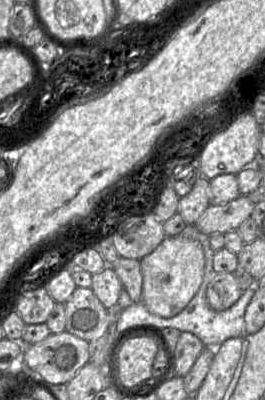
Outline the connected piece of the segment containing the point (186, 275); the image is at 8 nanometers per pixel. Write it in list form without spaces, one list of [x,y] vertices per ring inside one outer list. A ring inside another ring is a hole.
[[[181,235],[166,236],[162,243],[141,260],[142,303],[159,317],[179,314],[192,300],[203,281],[205,255],[202,244]]]

